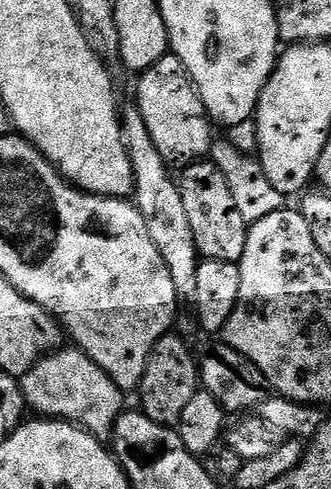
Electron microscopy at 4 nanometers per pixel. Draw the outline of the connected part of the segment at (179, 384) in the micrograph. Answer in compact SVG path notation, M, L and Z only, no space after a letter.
M177 332L164 335L154 346L146 371L142 377L140 393L142 393L141 413L148 415L156 424L177 427L184 407L192 401L192 396L200 388L200 362L190 351L190 346Z

